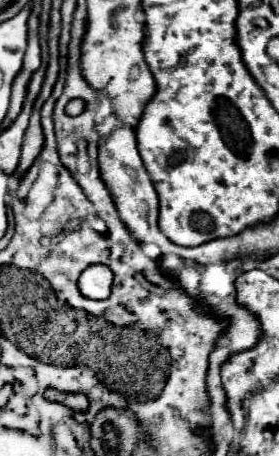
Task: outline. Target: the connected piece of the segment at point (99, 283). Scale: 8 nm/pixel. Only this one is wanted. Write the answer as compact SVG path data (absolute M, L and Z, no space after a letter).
M91 265L79 277L79 291L89 299L109 299L113 289L113 271L107 265Z

